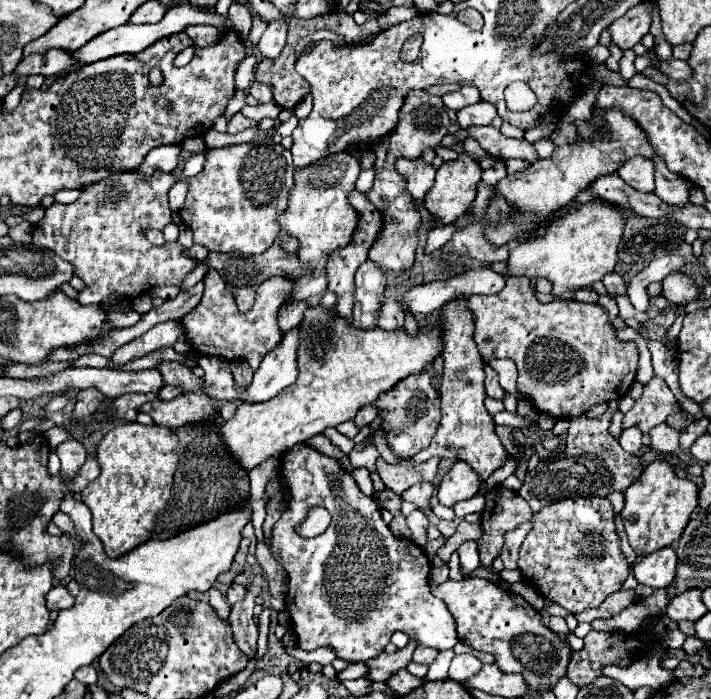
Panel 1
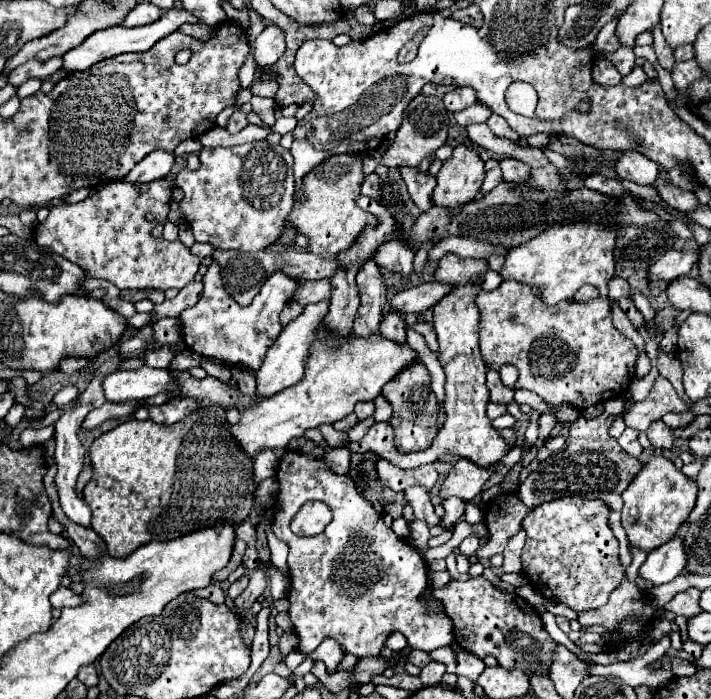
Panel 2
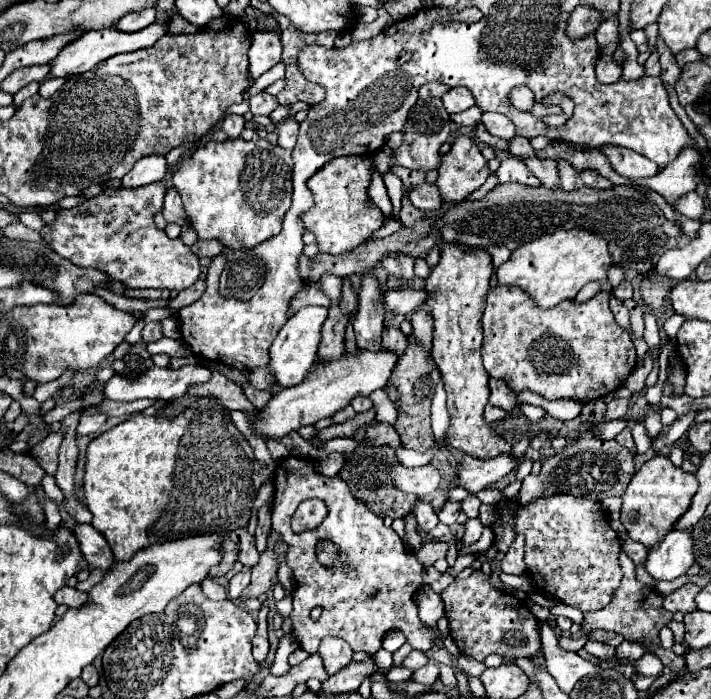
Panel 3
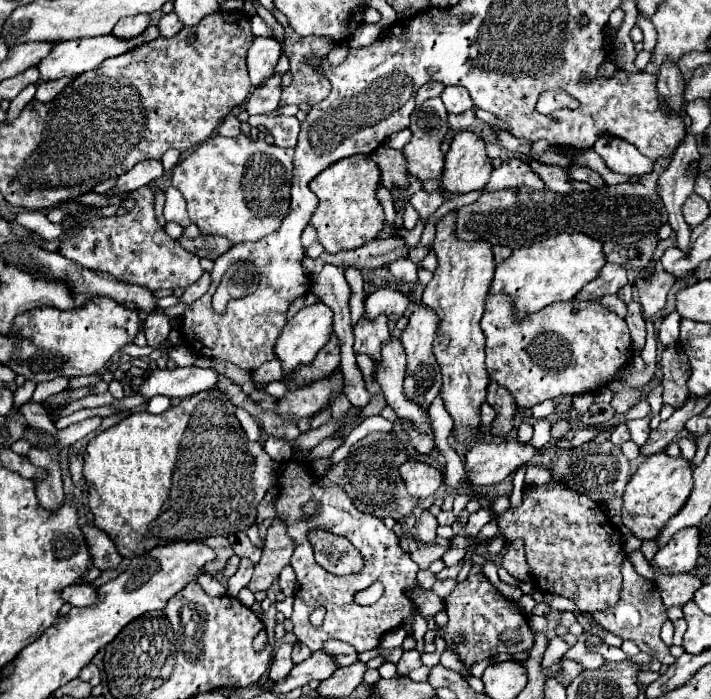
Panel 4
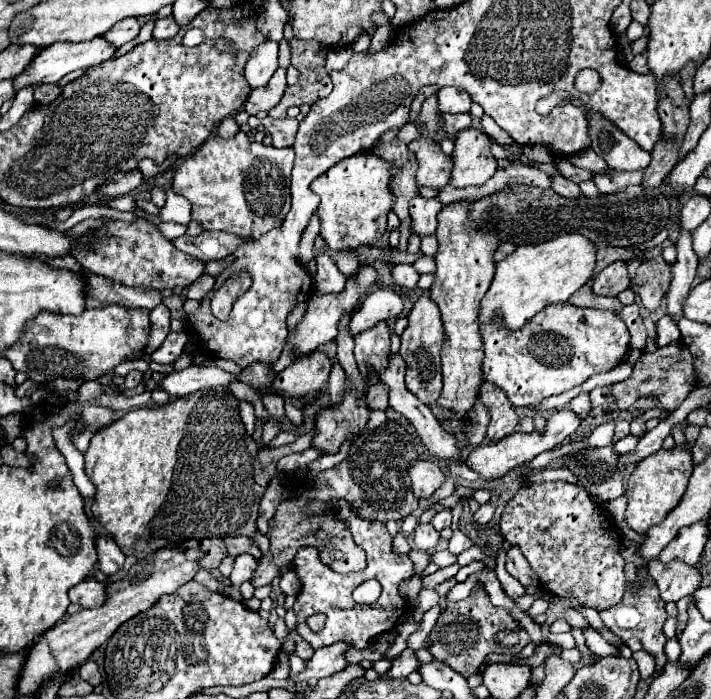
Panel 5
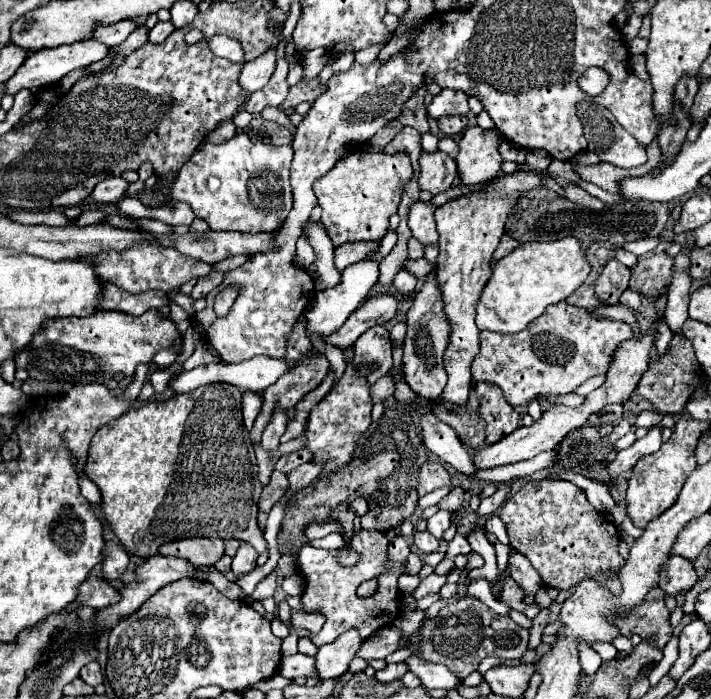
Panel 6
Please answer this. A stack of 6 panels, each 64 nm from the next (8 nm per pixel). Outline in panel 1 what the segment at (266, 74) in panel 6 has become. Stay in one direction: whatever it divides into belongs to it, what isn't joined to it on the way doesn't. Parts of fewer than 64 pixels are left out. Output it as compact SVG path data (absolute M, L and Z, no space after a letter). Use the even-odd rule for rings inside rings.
M274 20L268 24L266 32L262 34L258 42L258 50L264 58L276 58L280 56L280 50L286 44L286 32L288 32L288 22L286 20Z

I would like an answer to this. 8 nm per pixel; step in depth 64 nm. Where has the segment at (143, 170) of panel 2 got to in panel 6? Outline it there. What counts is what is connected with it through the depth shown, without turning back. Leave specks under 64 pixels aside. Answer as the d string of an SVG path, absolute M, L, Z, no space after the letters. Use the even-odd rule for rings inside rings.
M106 178L100 184L96 184L96 188L92 192L92 200L100 202L100 204L106 204L106 202L114 204L126 194L128 186L130 186L130 182L124 178Z

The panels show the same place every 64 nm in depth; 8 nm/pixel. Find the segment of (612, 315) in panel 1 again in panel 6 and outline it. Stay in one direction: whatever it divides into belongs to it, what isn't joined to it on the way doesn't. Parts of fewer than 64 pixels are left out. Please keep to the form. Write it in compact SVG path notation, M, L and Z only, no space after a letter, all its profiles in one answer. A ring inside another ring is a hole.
M566 236L554 242L520 244L514 252L494 262L494 274L488 280L476 308L476 324L480 330L512 334L524 330L536 320L546 306L566 300L590 274L586 250L576 236Z

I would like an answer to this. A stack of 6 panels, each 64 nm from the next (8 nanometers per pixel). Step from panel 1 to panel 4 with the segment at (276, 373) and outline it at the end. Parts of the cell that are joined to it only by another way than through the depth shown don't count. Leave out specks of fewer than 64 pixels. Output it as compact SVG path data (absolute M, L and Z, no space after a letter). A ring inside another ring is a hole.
M322 302L302 308L296 318L290 318L286 322L286 326L282 328L282 332L280 332L278 340L276 340L276 348L274 348L276 358L282 362L282 370L284 370L286 378L298 368L298 364L302 364L302 366L312 364L312 360L316 358L318 350L330 338L330 326L332 326L332 310L326 304L322 304Z

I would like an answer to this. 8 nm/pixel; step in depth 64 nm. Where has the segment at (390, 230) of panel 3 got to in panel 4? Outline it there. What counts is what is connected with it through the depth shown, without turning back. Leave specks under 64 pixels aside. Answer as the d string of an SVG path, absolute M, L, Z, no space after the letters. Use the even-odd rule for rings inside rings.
M418 220L416 226L411 230L407 230L404 227L400 227L399 229L395 227L392 228L392 232L394 232L394 234L400 234L408 246L414 247L420 241L424 227L425 222L423 220Z

